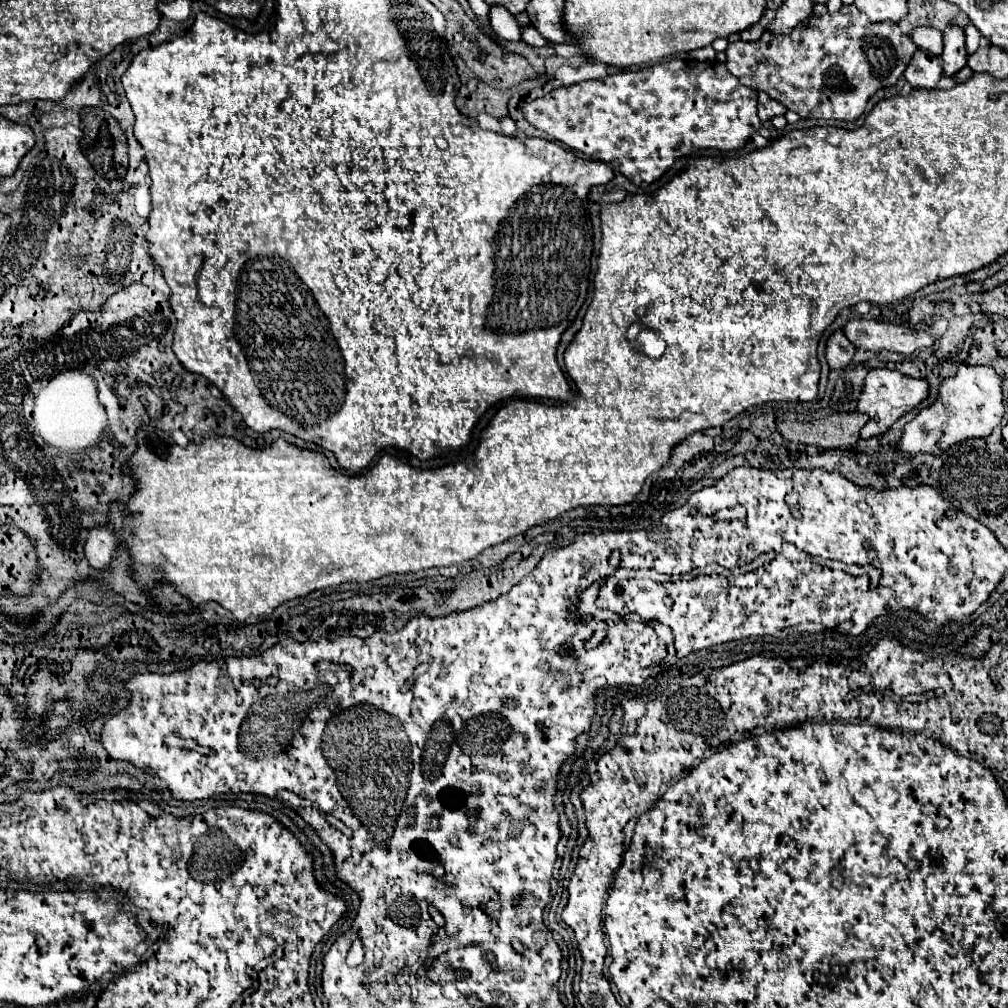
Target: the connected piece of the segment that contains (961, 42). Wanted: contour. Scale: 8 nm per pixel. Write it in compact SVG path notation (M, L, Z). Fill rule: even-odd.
M951 25L943 33L945 49L941 55L943 61L943 75L953 77L957 71L961 71L967 65L967 51L965 51L965 35L963 29Z

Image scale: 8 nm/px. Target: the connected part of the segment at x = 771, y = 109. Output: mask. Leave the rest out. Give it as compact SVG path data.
M759 93L759 117L761 117L761 121L769 121L775 115L785 115L785 113L787 113L787 109L779 101L773 101L767 93Z

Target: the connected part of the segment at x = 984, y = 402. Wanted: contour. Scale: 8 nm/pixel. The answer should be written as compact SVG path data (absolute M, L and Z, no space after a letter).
M959 365L957 375L941 383L935 405L921 409L917 417L905 425L903 435L897 441L897 453L901 457L915 457L917 453L945 451L951 445L965 441L967 437L985 439L1001 423L1003 413L1001 377L991 367Z

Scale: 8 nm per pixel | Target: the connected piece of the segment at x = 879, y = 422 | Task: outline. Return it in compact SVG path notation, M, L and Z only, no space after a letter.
M873 369L873 371L869 371L869 375L865 379L863 393L859 397L859 405L857 405L859 413L869 415L869 423L861 429L861 437L869 439L869 437L875 437L875 435L883 435L901 415L905 415L907 411L919 407L919 403L927 395L929 395L927 379L907 377L903 373L889 371L889 369Z

